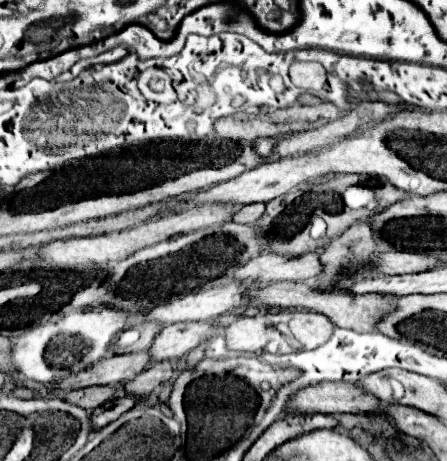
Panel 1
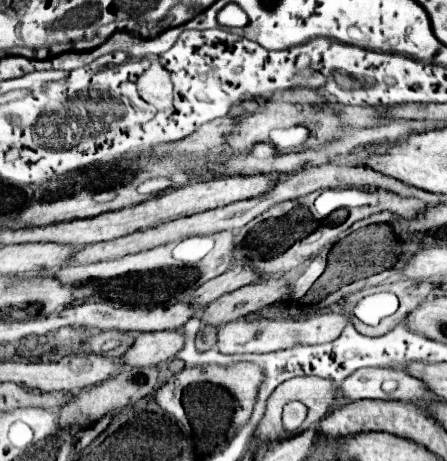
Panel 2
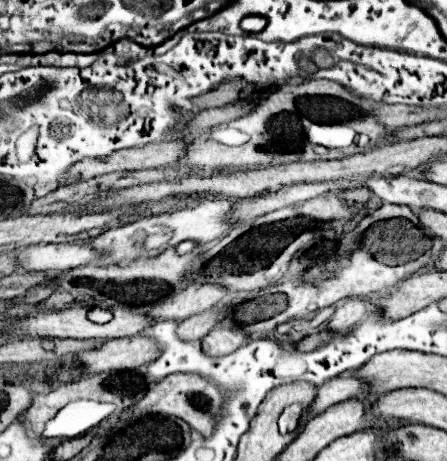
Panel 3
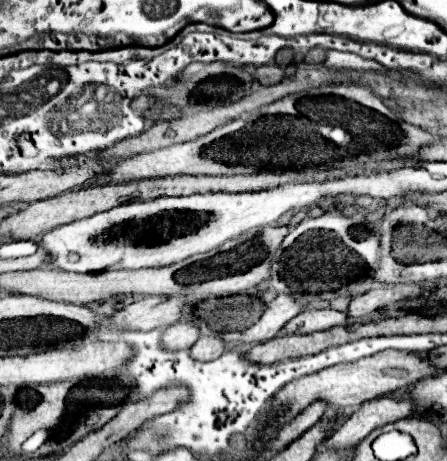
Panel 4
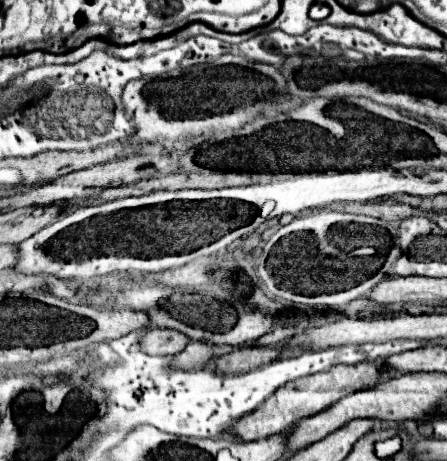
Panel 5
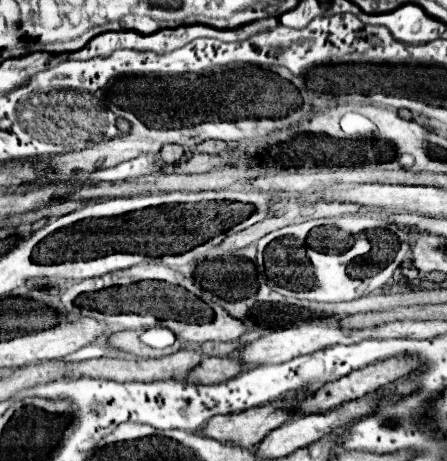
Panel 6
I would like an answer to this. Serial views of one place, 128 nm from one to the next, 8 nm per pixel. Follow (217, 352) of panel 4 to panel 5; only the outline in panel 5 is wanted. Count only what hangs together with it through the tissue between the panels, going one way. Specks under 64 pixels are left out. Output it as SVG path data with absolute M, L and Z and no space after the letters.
M190 342L184 352L176 354L172 358L172 364L176 368L200 368L200 366L206 366L210 360L214 358L214 348L212 344L206 344L206 342Z

